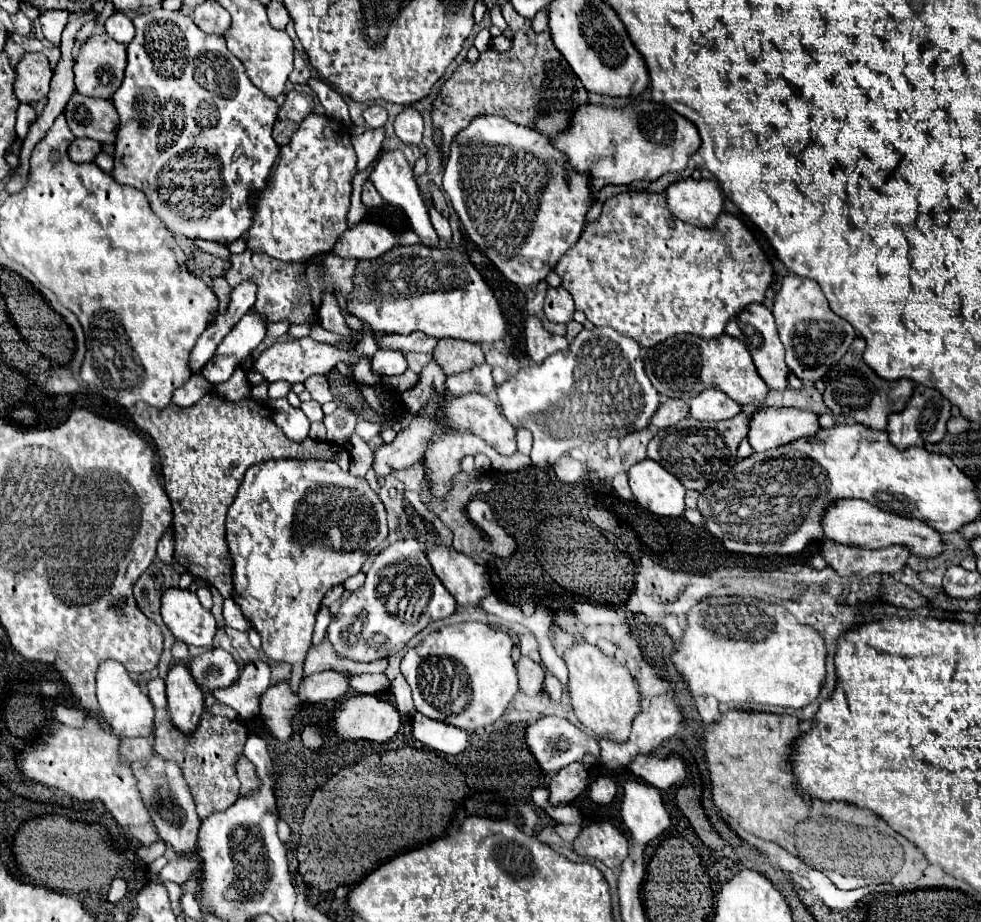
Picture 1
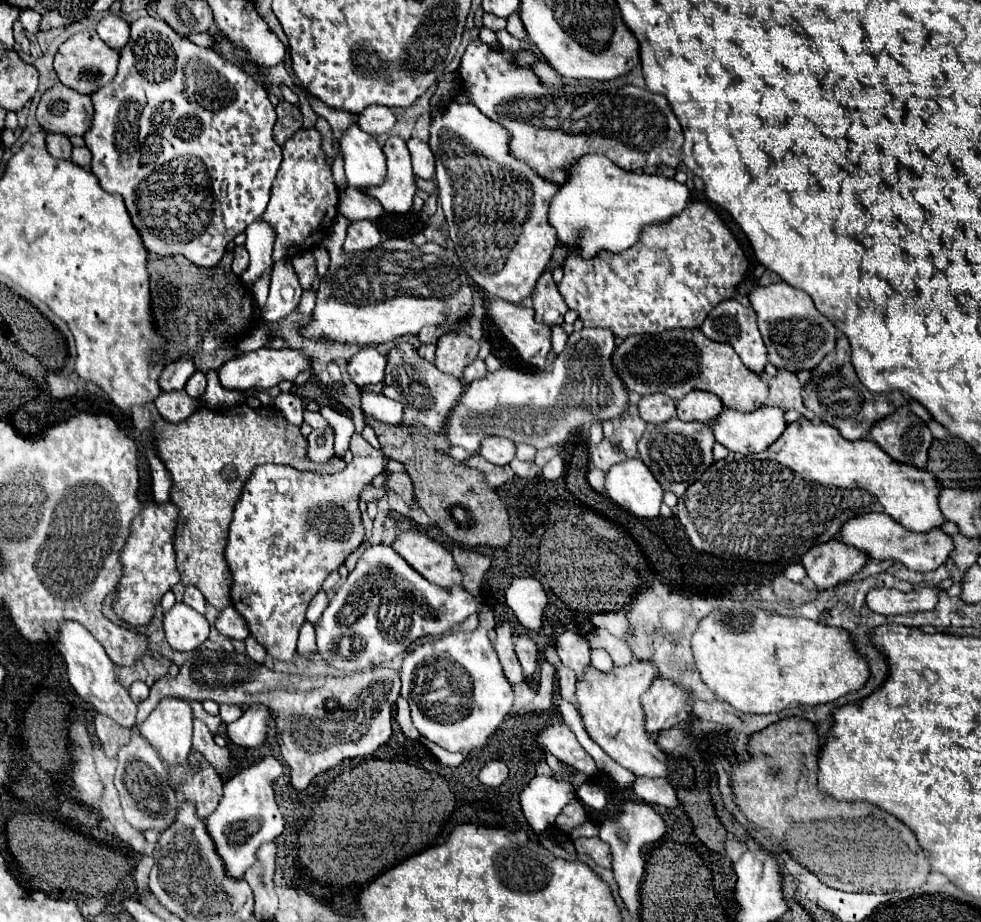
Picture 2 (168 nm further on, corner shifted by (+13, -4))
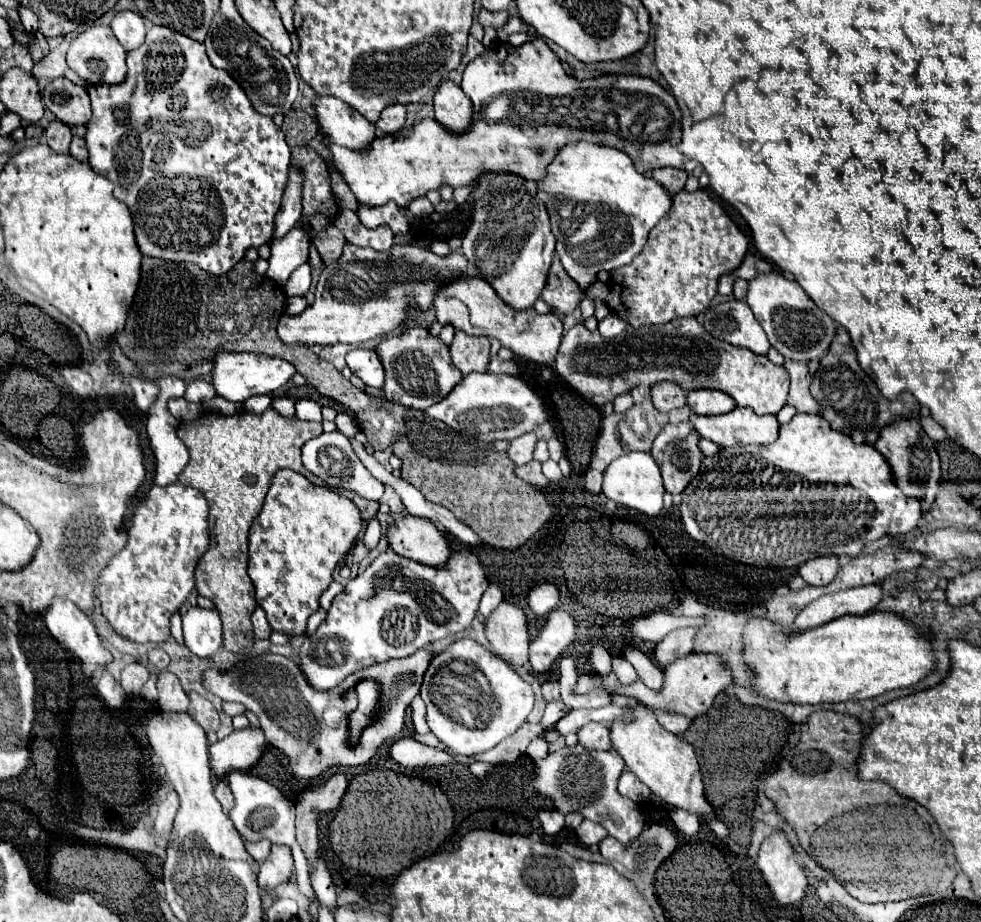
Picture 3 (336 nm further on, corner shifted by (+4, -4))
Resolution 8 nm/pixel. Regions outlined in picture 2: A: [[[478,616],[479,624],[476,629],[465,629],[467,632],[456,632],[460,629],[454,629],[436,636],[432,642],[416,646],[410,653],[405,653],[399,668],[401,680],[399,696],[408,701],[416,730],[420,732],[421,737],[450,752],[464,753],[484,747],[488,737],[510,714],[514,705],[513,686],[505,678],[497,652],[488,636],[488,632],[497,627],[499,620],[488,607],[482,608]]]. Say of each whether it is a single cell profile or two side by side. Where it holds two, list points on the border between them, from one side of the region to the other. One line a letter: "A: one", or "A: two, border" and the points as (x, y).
A: one

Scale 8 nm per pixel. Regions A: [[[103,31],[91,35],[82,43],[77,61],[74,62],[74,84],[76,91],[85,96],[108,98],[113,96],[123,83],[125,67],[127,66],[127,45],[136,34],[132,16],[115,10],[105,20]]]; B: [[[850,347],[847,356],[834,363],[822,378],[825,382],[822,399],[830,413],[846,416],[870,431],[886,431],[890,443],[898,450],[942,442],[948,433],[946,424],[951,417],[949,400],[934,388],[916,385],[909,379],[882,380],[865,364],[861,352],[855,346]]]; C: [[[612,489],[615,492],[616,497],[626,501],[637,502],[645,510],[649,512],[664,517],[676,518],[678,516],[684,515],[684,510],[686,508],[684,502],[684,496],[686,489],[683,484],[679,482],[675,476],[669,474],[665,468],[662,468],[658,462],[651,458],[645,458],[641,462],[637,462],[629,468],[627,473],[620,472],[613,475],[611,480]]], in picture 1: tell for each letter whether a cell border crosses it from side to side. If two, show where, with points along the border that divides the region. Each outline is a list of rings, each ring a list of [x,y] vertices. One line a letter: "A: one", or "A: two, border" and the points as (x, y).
A: two, border (102, 31), (114, 40), (126, 45)
B: two, border (915, 384), (904, 407), (899, 411), (893, 411), (887, 417), (886, 430)
C: two, border (627, 473), (627, 483), (634, 500)

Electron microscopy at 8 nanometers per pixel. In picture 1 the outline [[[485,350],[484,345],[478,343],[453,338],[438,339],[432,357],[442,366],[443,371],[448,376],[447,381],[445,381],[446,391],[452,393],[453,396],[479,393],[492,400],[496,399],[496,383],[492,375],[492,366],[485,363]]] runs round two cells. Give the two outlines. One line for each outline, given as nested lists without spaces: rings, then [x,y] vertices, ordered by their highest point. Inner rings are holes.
[[[441,338],[438,339],[432,357],[449,377],[485,363],[485,350],[484,345],[478,343]]]
[[[486,363],[473,366],[473,368],[447,377],[446,391],[453,396],[462,396],[466,393],[479,393],[496,399],[496,383],[492,375],[492,366]]]

